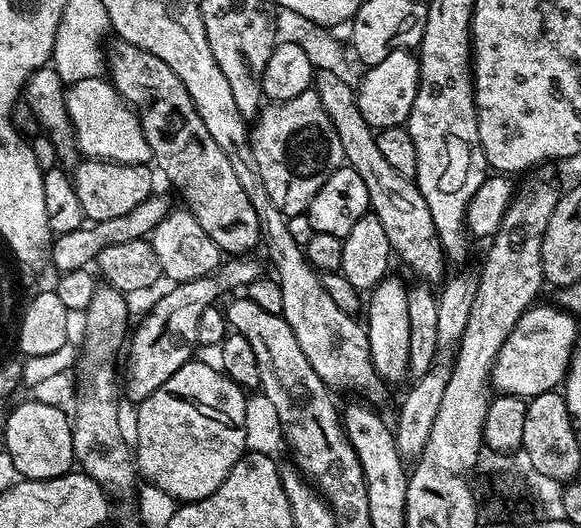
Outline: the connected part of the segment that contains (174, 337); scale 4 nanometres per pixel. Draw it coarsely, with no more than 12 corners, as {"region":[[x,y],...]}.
{"region":[[209,275],[176,282],[129,345],[125,391],[146,401],[198,346],[221,293]]}

